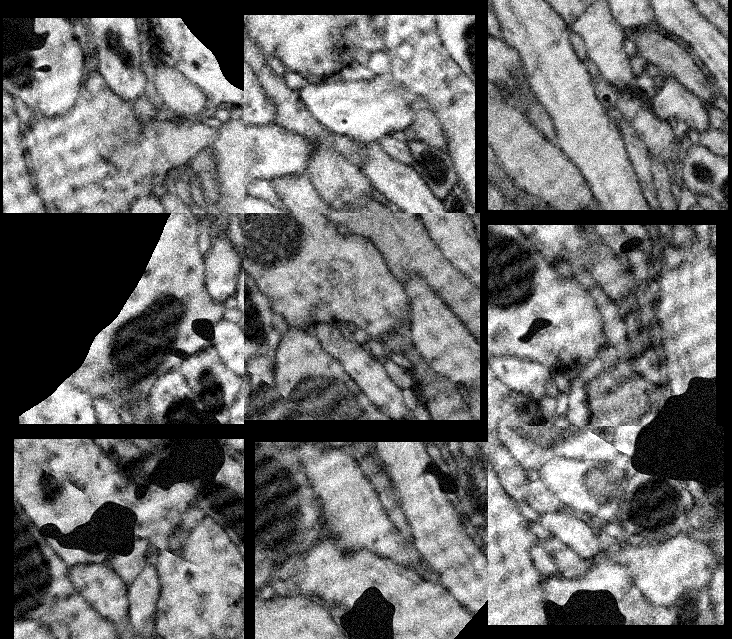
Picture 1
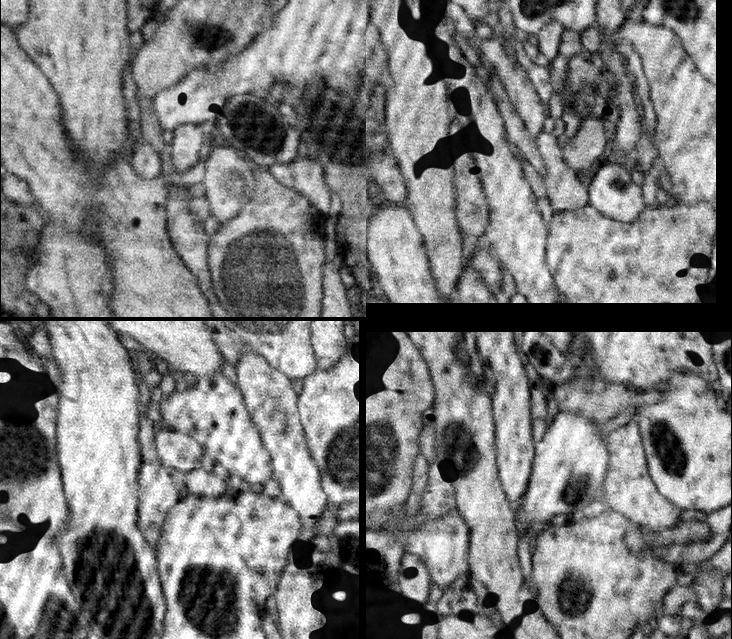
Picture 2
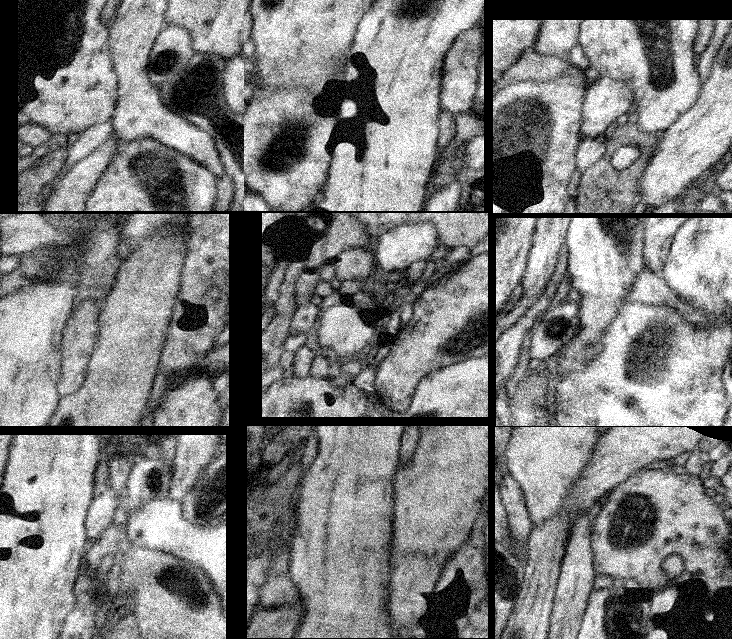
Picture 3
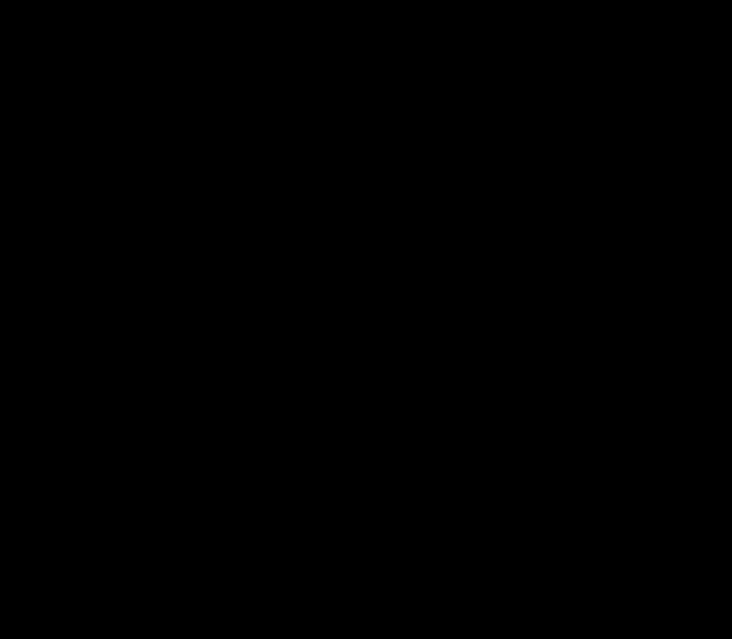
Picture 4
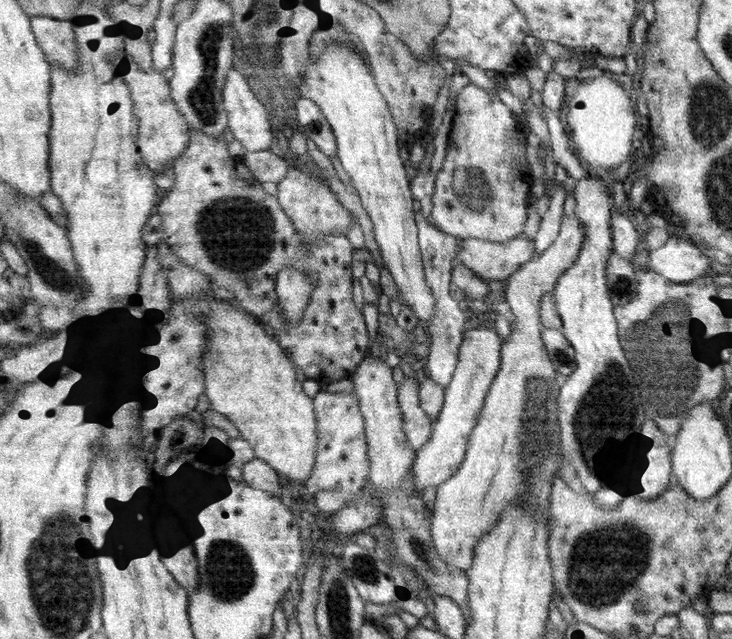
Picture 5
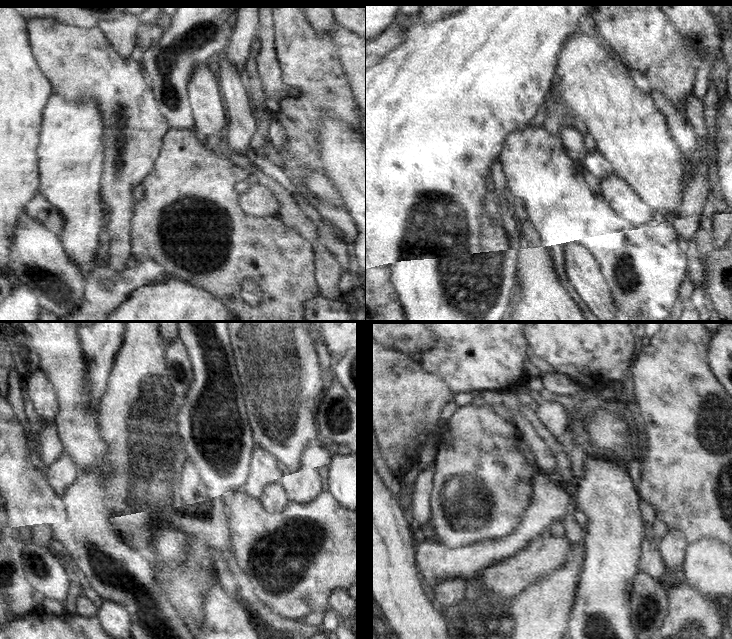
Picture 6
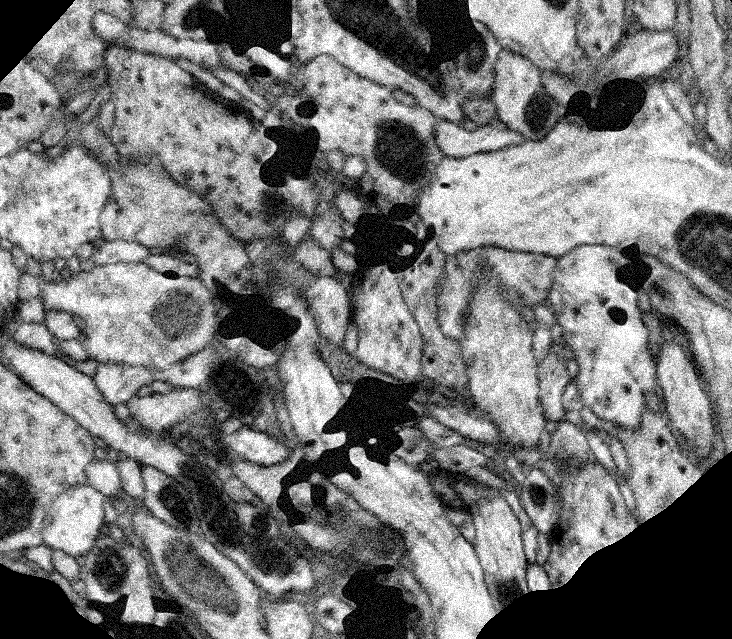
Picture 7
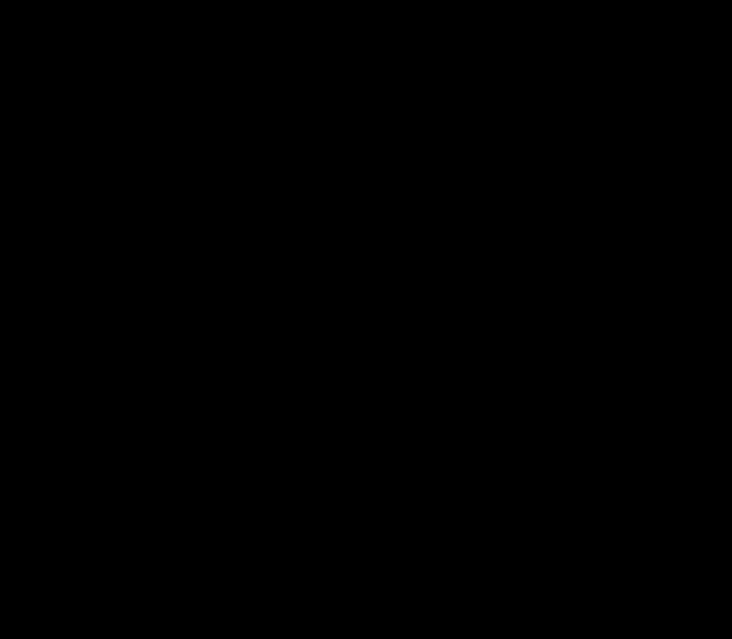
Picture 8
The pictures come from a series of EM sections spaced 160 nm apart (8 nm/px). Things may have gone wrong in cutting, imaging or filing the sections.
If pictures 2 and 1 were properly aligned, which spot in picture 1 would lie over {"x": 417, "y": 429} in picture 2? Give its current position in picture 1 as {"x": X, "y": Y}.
{"x": 330, "y": 218}

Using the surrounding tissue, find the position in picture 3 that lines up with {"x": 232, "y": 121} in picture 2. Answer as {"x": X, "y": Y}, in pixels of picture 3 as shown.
{"x": 191, "y": 492}

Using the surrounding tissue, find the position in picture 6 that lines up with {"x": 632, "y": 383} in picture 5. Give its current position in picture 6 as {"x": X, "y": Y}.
{"x": 239, "y": 397}

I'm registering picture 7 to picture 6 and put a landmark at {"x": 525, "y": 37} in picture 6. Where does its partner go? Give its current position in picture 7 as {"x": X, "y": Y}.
{"x": 504, "y": 205}

